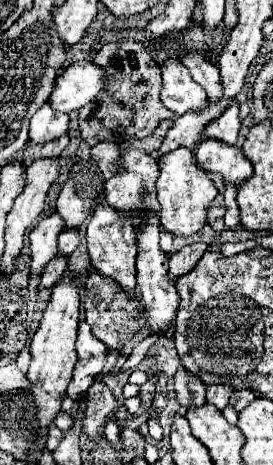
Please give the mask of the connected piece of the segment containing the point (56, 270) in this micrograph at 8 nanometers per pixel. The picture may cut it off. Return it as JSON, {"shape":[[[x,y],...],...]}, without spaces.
{"shape":[[[58,253],[46,267],[44,267],[44,273],[42,273],[42,287],[52,287],[62,275],[64,275],[64,271],[68,269],[68,257],[66,255],[62,255],[62,253]]]}

